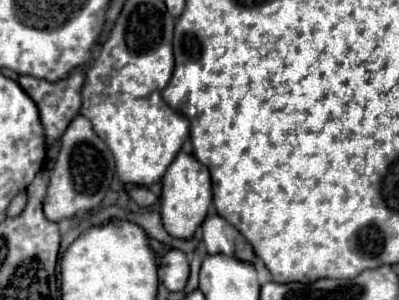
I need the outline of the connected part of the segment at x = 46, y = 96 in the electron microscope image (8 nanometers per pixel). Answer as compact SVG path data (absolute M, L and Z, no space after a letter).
M84 69L72 71L72 75L68 79L62 79L60 83L48 83L36 77L18 77L18 83L36 101L48 145L52 145L80 111Z

